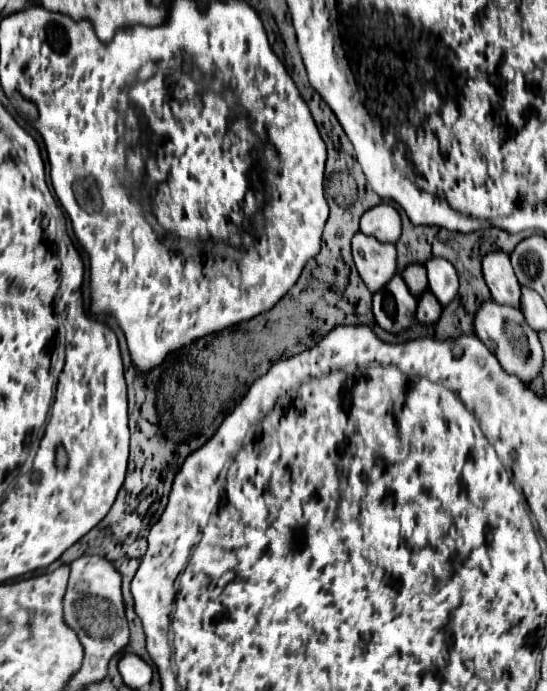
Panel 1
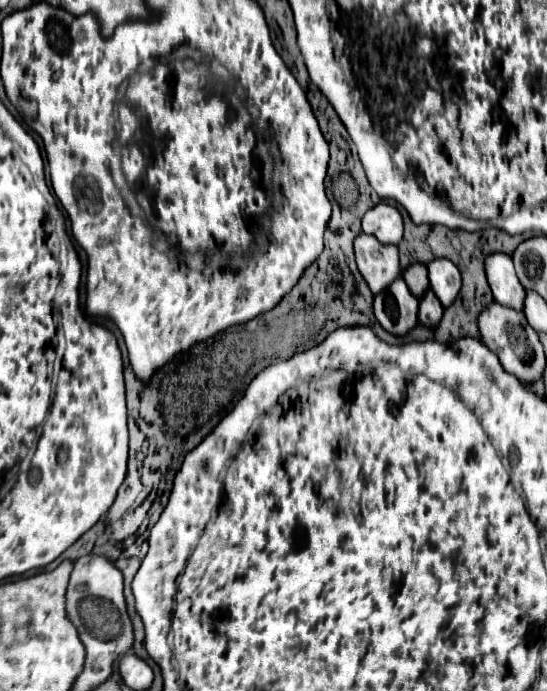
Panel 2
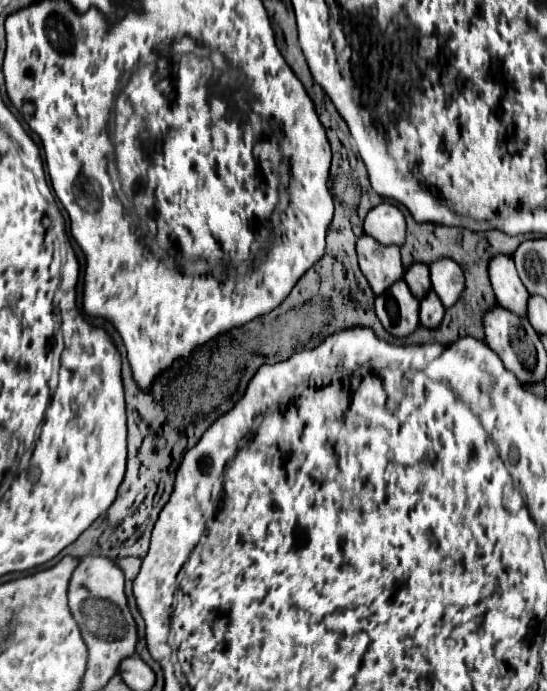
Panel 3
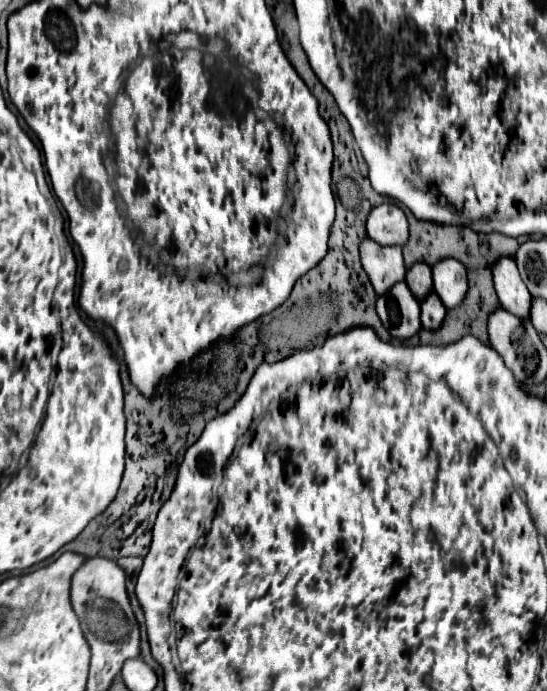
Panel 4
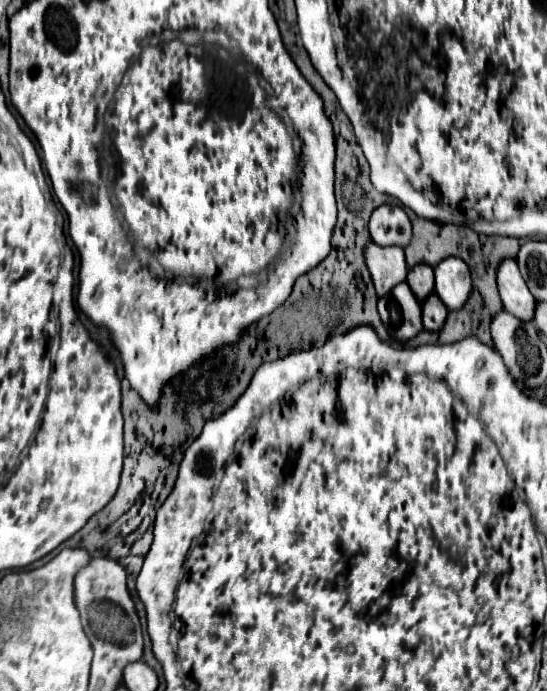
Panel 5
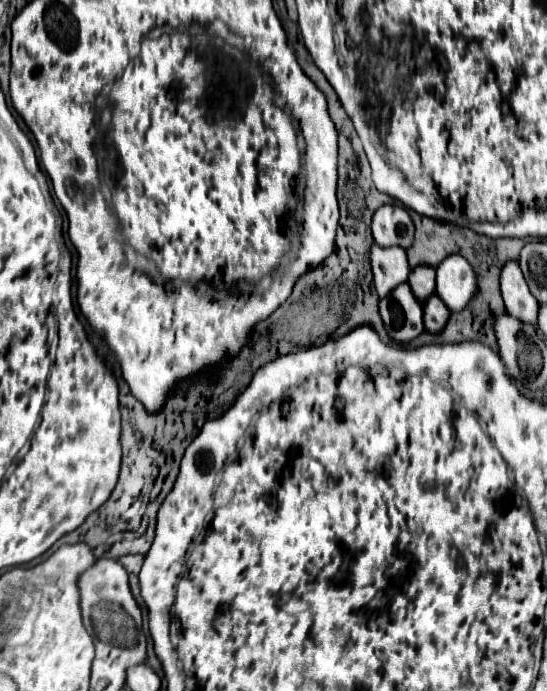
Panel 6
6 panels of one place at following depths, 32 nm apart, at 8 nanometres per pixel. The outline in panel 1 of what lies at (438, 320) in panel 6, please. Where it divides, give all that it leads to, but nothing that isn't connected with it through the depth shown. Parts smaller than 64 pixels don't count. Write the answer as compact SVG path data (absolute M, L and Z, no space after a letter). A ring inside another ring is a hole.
M426 290L420 300L418 300L418 310L416 310L416 320L424 326L434 326L442 316L442 306L440 302L436 300L436 296Z

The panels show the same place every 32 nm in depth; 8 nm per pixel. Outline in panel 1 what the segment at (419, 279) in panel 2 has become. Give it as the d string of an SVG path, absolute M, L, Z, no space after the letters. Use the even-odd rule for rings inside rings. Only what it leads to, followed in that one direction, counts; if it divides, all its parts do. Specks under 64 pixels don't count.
M410 264L402 272L402 278L416 298L420 298L422 292L428 288L428 278L426 278L426 266L424 264Z

